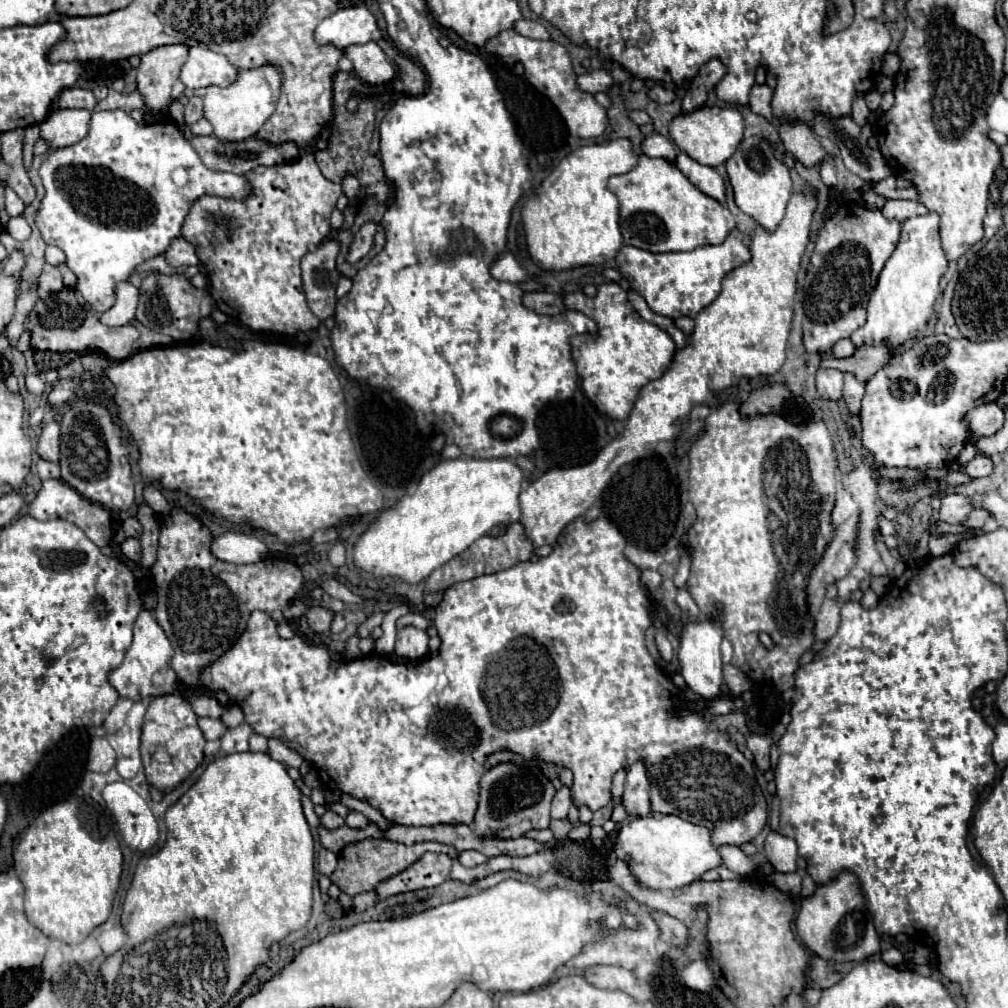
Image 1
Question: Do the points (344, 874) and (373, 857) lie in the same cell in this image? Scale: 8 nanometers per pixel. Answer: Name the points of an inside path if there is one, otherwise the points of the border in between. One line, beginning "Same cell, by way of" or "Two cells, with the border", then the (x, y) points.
Same cell, by way of (367, 866)

